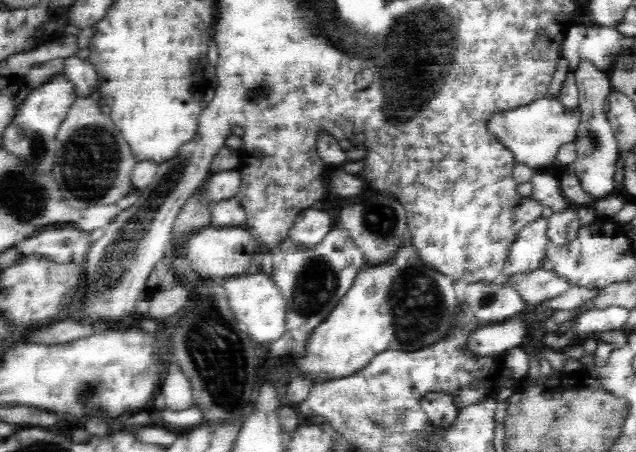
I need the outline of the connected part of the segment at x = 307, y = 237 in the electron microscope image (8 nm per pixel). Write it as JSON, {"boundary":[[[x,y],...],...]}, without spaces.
{"boundary":[[[311,207],[297,215],[286,237],[297,247],[315,248],[334,227],[331,215]]]}

